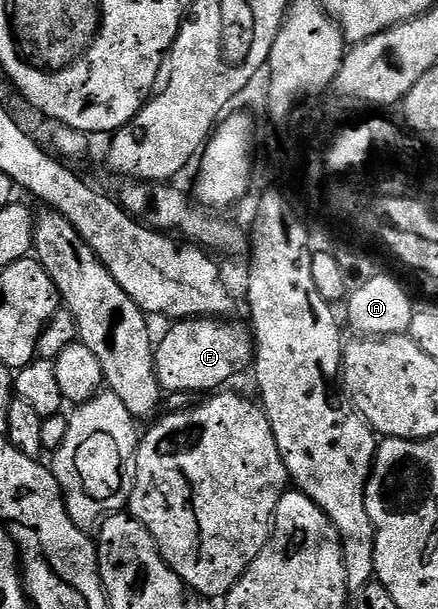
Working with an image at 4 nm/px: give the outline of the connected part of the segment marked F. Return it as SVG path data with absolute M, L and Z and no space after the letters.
M191 317L189 319L178 319L173 322L174 325L170 330L167 331L166 334L163 335L162 338L157 338L156 348L154 351L154 370L156 371L156 375L158 376L158 382L161 383L163 390L167 394L170 393L202 393L198 395L206 395L211 391L218 391L223 388L222 385L225 381L230 381L233 379L237 373L242 373L251 368L252 358L254 356L254 338L252 336L251 330L247 328L245 324L241 325L238 321L230 321L234 319L219 319L217 317Z

